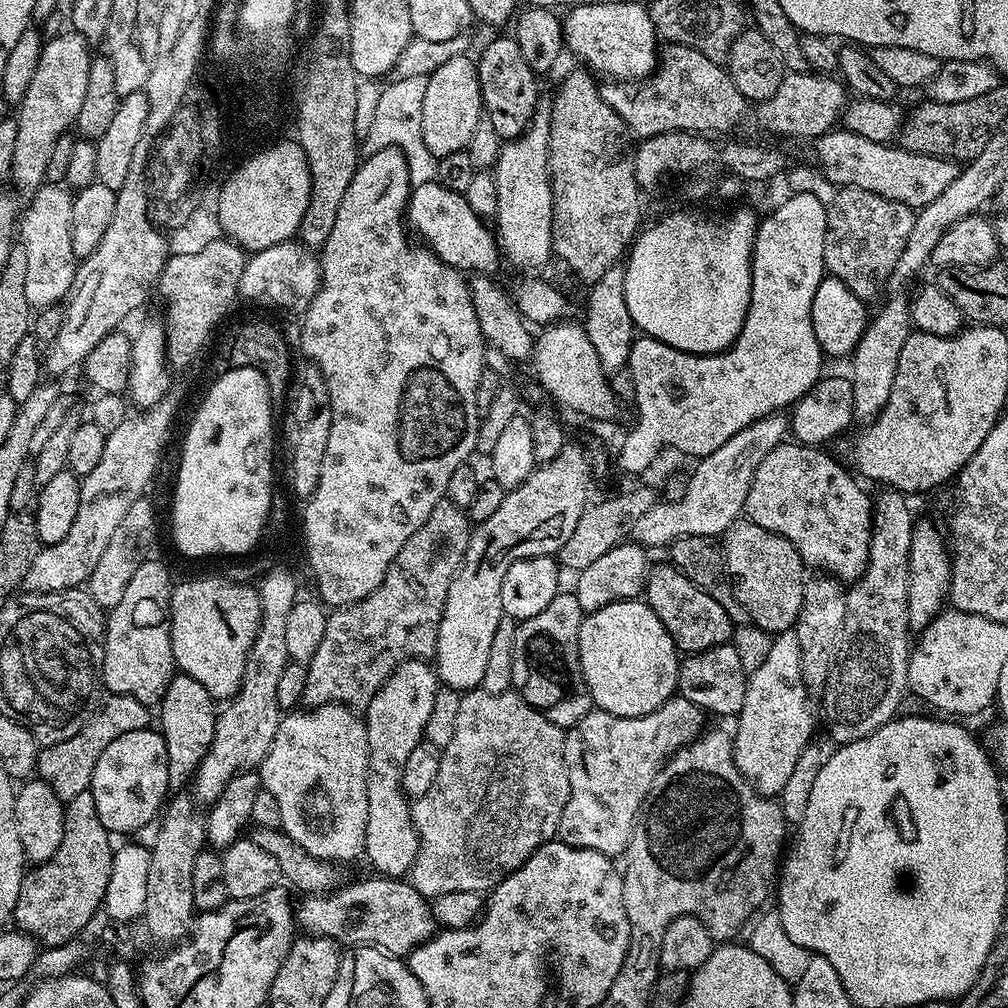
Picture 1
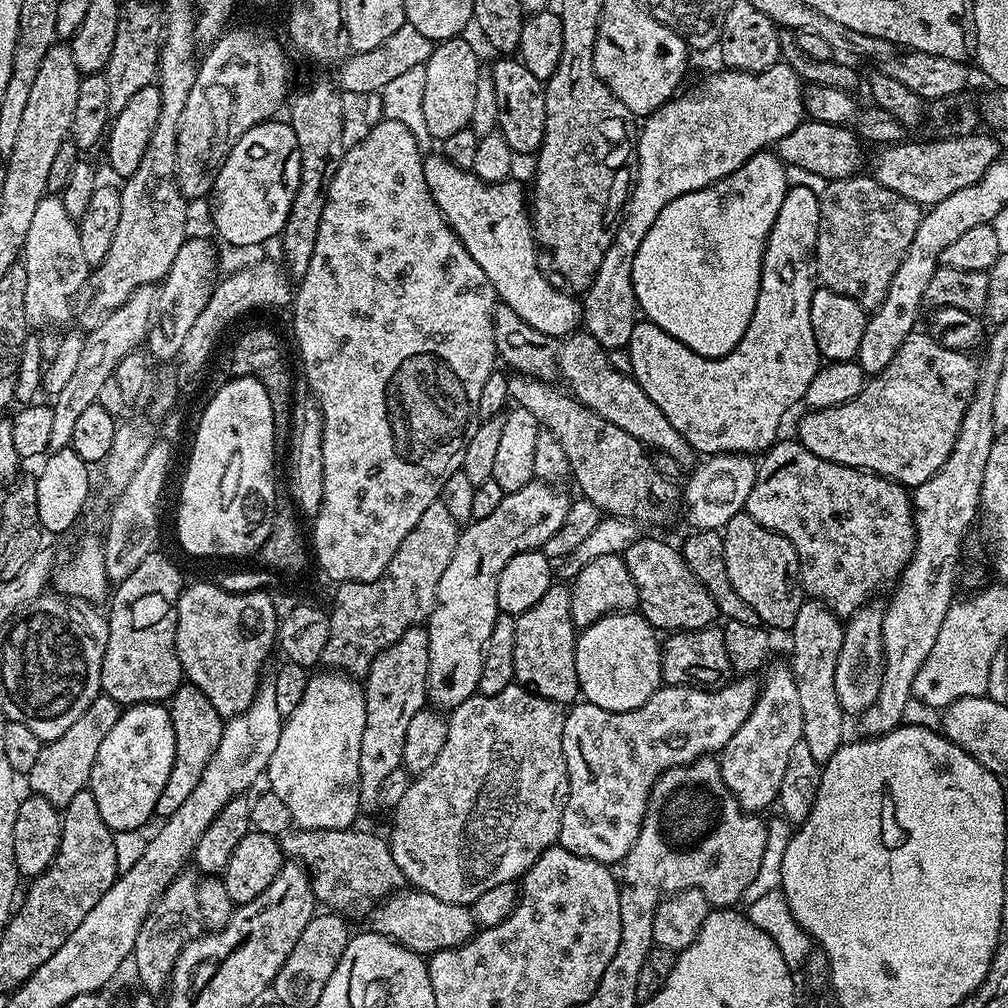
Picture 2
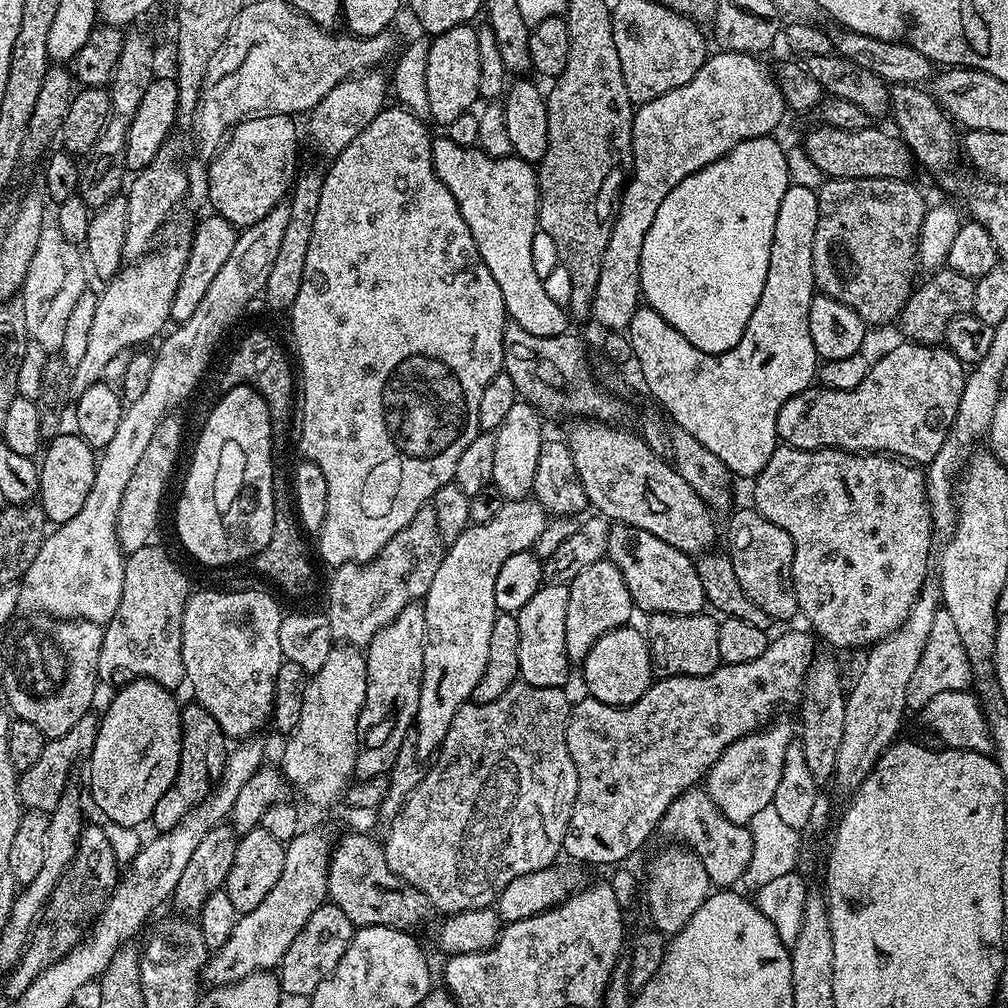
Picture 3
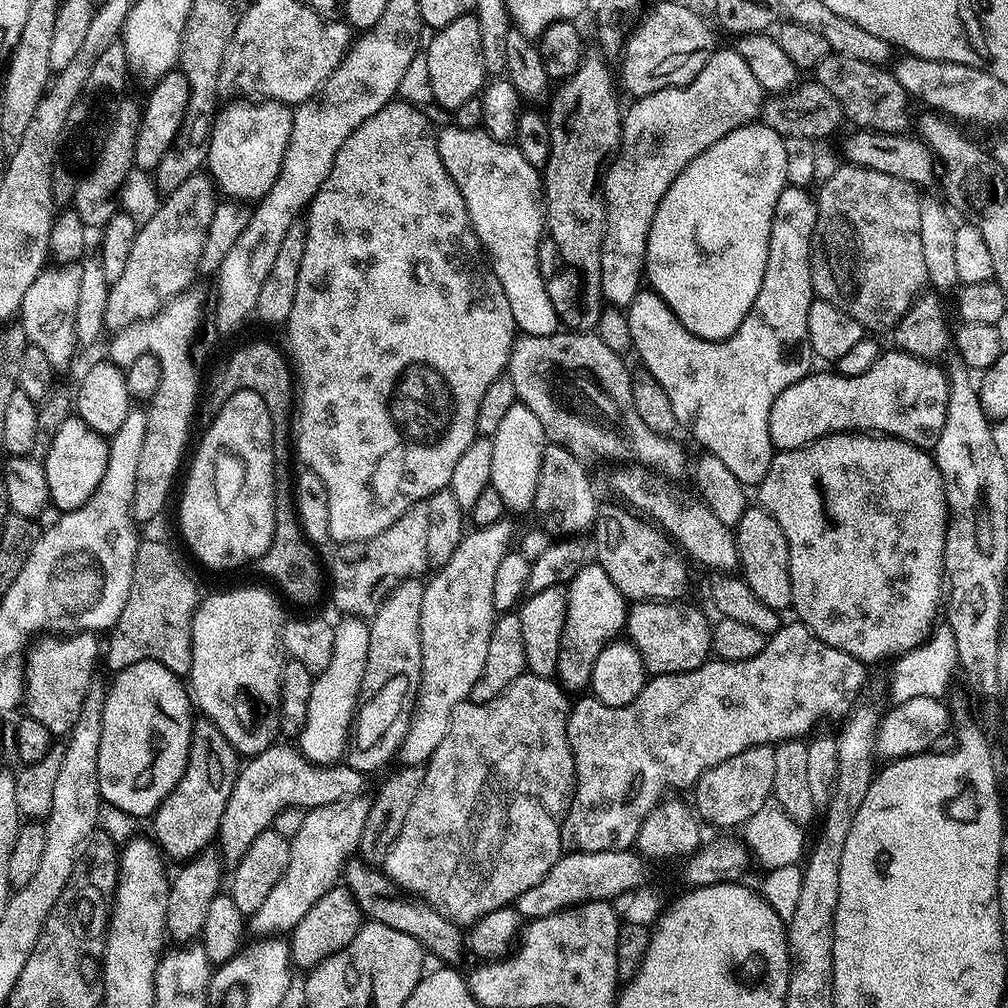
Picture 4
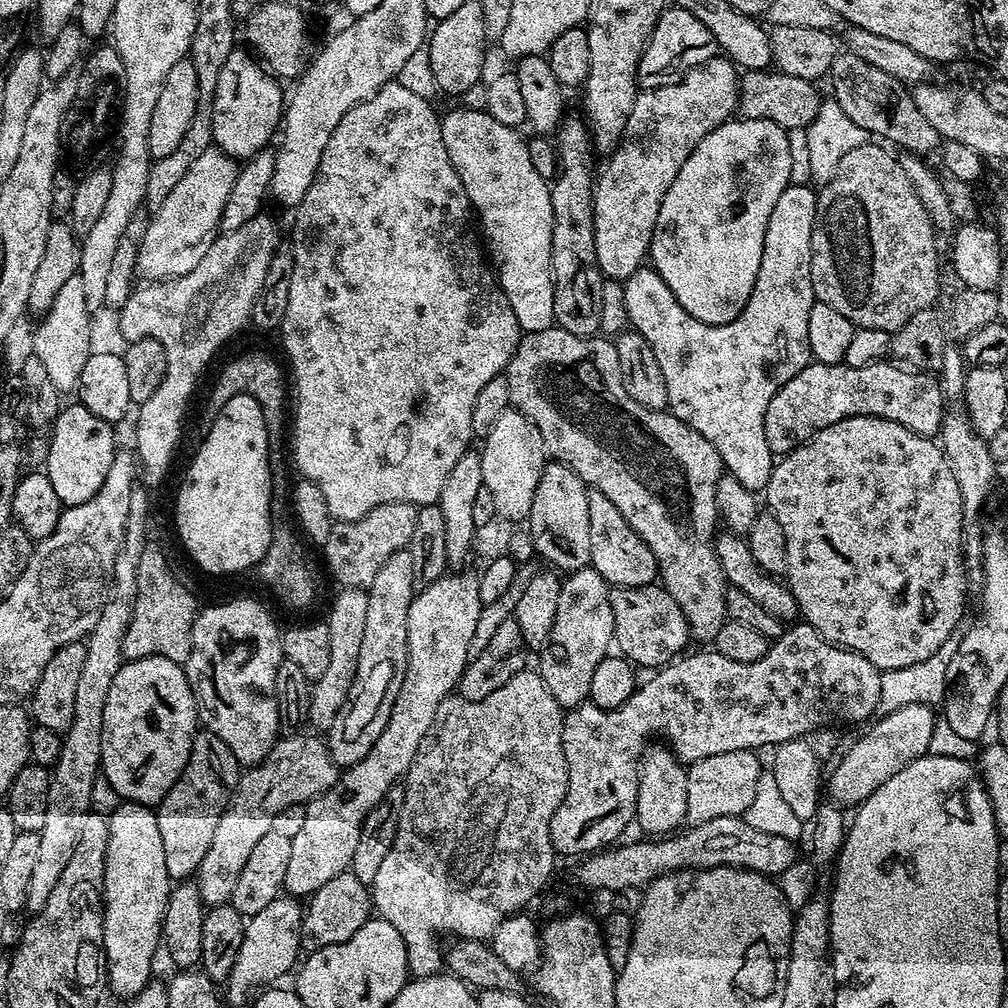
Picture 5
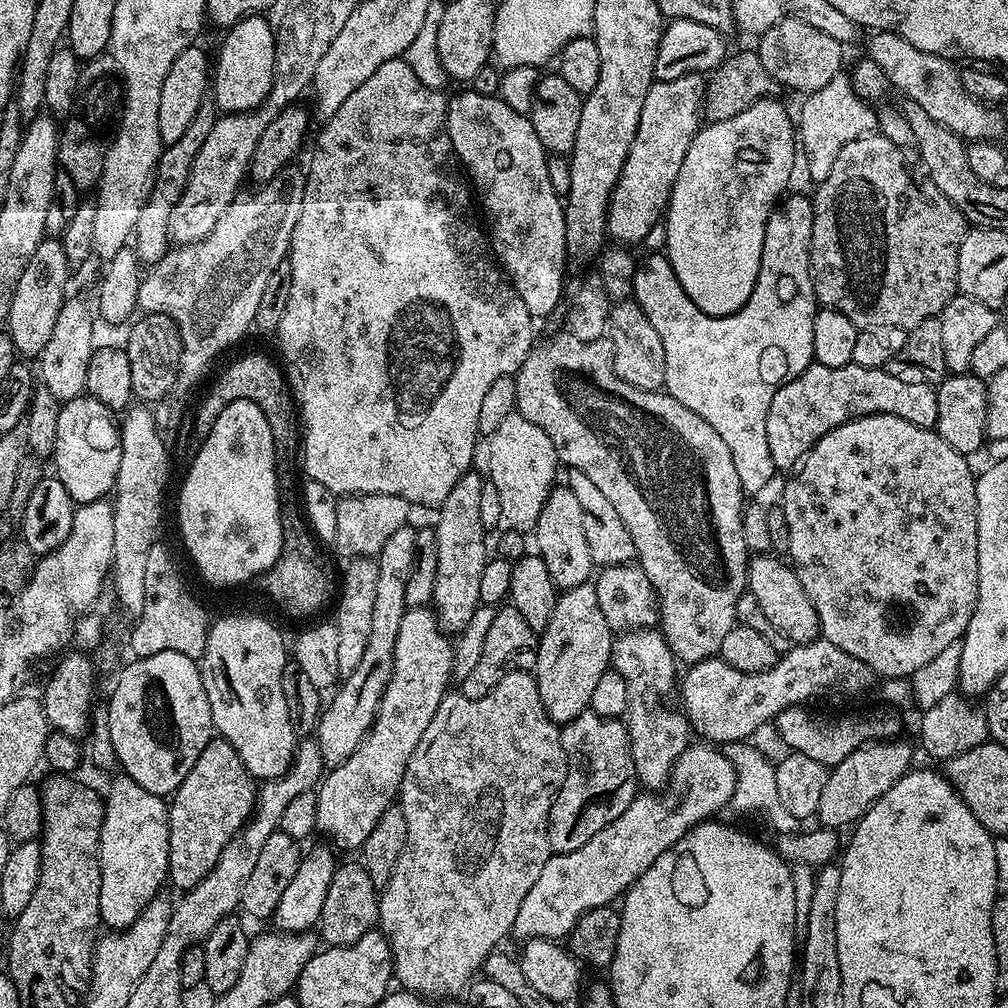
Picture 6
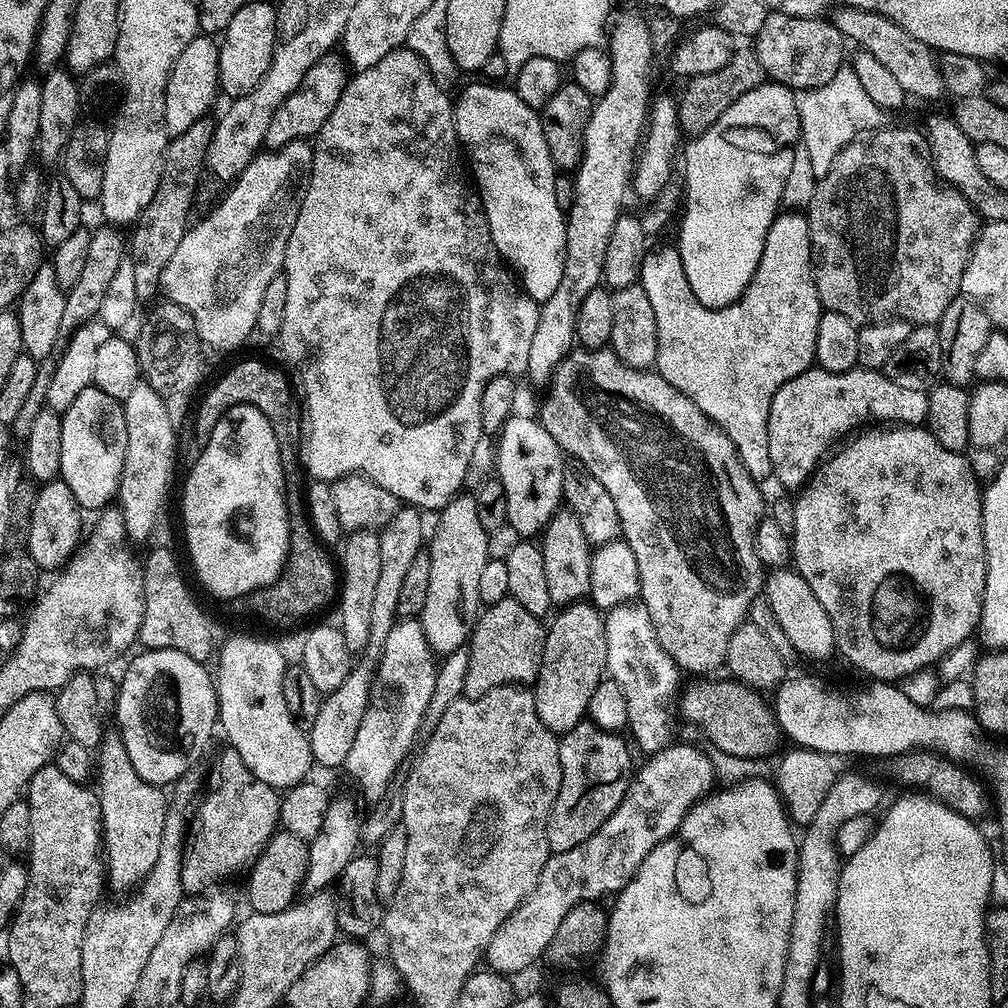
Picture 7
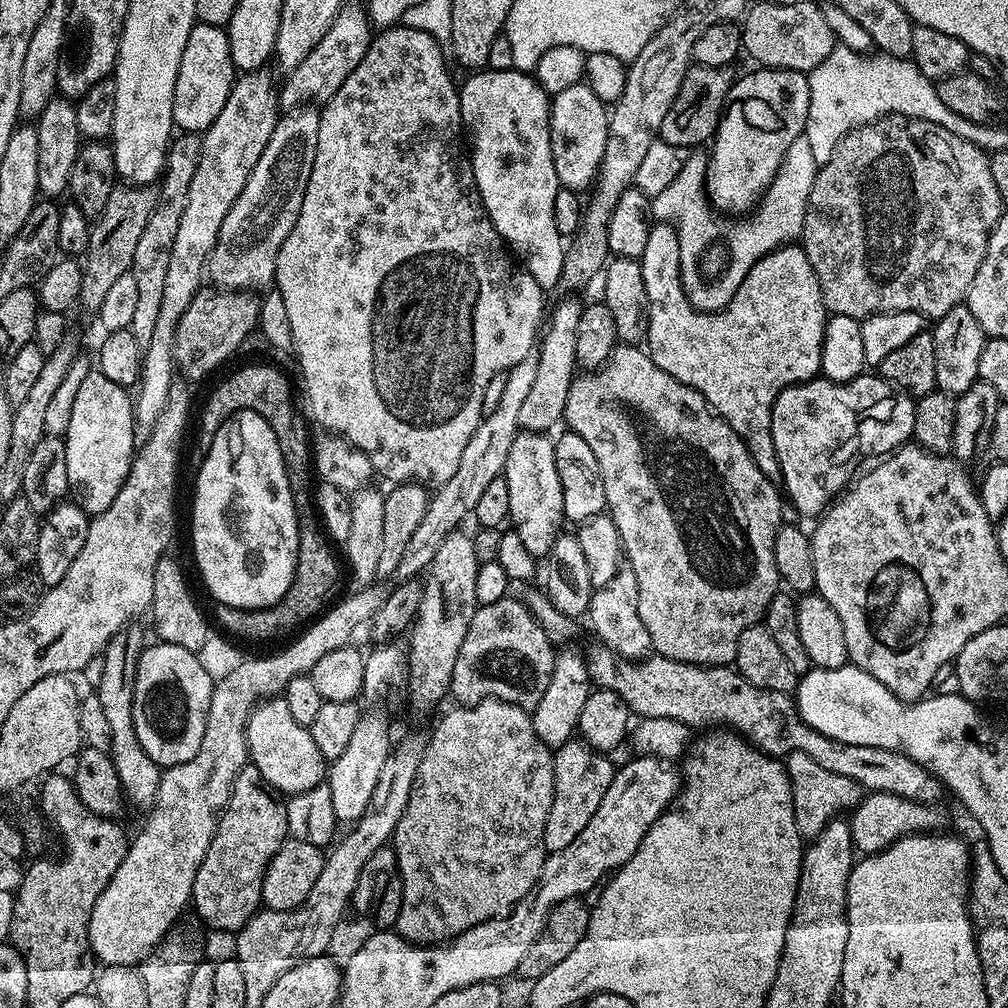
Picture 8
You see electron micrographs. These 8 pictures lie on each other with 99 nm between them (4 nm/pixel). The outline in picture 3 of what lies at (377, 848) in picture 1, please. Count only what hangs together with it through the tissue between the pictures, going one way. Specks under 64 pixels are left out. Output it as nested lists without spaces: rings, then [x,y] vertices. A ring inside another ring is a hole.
[[[417,602],[405,606],[366,646],[366,702],[356,727],[362,733],[362,747],[356,754],[360,780],[387,773],[392,767],[394,745],[413,727],[424,673],[425,634],[424,606]]]

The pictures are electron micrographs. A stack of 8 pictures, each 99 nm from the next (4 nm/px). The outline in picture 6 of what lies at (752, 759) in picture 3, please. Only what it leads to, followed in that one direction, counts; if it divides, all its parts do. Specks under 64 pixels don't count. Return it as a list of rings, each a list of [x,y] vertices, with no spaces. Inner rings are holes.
[[[708,742],[689,743],[672,768],[671,787],[680,791],[673,800],[663,800],[652,790],[641,791],[630,806],[626,806],[606,830],[598,830],[586,846],[549,856],[546,866],[542,866],[542,874],[538,874],[538,882],[534,882],[530,894],[526,894],[522,906],[518,906],[512,932],[520,935],[521,941],[559,941],[567,937],[582,914],[619,901],[632,883],[661,854],[670,850],[678,838],[685,836],[694,825],[713,819],[724,807],[727,809],[736,790],[736,768],[731,759],[720,752],[723,751],[719,747]]]

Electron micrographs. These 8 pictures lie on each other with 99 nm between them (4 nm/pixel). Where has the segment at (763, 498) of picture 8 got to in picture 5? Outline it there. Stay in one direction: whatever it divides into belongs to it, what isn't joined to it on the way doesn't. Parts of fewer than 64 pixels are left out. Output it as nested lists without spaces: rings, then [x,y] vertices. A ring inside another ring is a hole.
[[[553,326],[541,332],[523,333],[520,338],[520,345],[516,347],[516,353],[510,358],[506,375],[510,382],[511,407],[515,411],[521,412],[540,431],[547,455],[555,458],[561,464],[569,464],[583,478],[589,489],[606,494],[606,498],[610,498],[610,502],[614,502],[614,506],[618,506],[618,510],[626,518],[626,522],[630,522],[632,529],[650,546],[650,550],[656,559],[658,576],[662,581],[662,586],[670,594],[670,598],[674,598],[674,602],[678,602],[678,606],[682,606],[682,612],[686,614],[691,635],[695,639],[697,636],[700,640],[715,641],[718,630],[722,630],[725,620],[728,619],[726,594],[730,587],[728,579],[724,577],[724,570],[716,553],[718,521],[720,520],[720,510],[716,505],[716,491],[720,477],[725,471],[718,450],[714,450],[714,446],[710,442],[706,442],[706,438],[702,438],[702,434],[698,434],[698,430],[686,426],[686,422],[682,422],[671,412],[648,409],[630,398],[623,385],[623,370],[619,362],[618,350],[611,339],[601,338],[599,335],[579,336],[578,334],[570,334],[559,326]]]

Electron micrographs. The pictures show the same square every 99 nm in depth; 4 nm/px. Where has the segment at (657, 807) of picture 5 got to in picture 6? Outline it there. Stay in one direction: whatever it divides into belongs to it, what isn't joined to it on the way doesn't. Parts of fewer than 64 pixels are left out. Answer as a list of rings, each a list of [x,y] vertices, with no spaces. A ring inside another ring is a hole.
[[[634,628],[621,631],[613,639],[611,667],[626,678],[626,686],[630,690],[626,723],[636,779],[645,789],[660,790],[663,784],[671,781],[672,768],[690,743],[687,715],[679,711],[676,713],[668,705],[668,695],[678,684],[678,661],[659,631]]]

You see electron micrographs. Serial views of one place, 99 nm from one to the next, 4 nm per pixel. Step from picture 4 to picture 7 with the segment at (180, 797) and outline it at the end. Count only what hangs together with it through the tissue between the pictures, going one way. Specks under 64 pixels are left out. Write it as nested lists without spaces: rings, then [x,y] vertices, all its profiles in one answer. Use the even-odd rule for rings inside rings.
[[[231,746],[225,747],[216,764],[220,785],[200,804],[196,829],[191,829],[182,868],[182,886],[189,896],[207,893],[231,876],[247,873],[259,858],[280,822],[280,797],[262,778],[254,778],[250,766]]]

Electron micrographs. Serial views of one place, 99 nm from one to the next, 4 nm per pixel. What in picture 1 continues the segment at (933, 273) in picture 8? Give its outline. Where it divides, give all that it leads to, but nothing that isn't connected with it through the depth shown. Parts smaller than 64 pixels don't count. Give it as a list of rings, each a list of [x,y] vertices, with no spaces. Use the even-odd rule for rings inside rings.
[[[840,188],[834,202],[826,205],[828,221],[826,222],[826,242],[824,243],[824,267],[831,275],[838,277],[859,300],[871,302],[880,292],[880,287],[887,285],[892,271],[906,247],[907,238],[913,222],[913,209],[902,202],[894,202],[890,198],[882,198],[870,190],[861,188]]]

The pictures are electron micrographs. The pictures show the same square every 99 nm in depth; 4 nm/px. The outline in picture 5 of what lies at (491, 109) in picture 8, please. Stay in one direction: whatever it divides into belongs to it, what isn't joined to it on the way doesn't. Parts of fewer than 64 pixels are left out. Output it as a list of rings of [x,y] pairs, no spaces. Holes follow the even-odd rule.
[[[456,106],[453,112],[445,111],[440,125],[442,142],[446,142],[446,154],[450,154],[450,162],[454,162],[458,178],[462,178],[462,186],[478,217],[478,224],[482,229],[483,239],[490,249],[500,285],[510,302],[510,310],[514,310],[514,318],[518,318],[521,333],[541,332],[553,327],[556,319],[554,314],[556,281],[552,274],[552,231],[554,230],[552,190],[549,181],[544,180],[542,174],[534,170],[534,162],[530,162],[528,140],[520,137],[518,134],[520,132],[515,127],[503,125],[489,112],[470,110],[463,106]]]

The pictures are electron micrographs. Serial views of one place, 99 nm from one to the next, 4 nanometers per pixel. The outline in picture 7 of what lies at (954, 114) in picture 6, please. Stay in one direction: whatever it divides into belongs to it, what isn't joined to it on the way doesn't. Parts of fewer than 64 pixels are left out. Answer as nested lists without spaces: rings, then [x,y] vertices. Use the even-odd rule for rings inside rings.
[[[842,6],[830,13],[832,25],[840,31],[845,41],[854,40],[863,51],[874,54],[890,74],[894,74],[896,81],[902,85],[902,90],[909,97],[917,96],[920,100],[936,100],[945,95],[944,83],[940,77],[940,67],[933,49],[918,42],[902,26],[898,26],[881,12],[867,12],[862,8]]]

